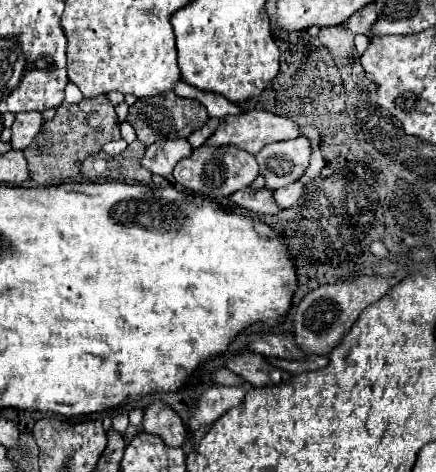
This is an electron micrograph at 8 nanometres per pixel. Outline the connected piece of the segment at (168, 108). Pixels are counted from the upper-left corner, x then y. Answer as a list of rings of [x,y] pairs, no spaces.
[[[166,92],[162,96],[154,96],[154,98],[140,98],[130,108],[130,114],[128,114],[128,122],[136,128],[138,140],[142,140],[148,146],[158,140],[188,138],[192,132],[202,128],[202,124],[206,124],[206,120],[208,120],[208,112],[198,100],[186,100],[186,98],[176,96],[174,92]]]

